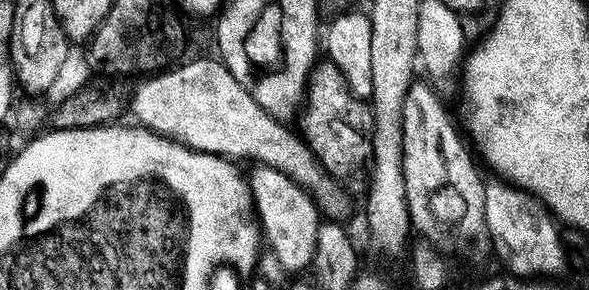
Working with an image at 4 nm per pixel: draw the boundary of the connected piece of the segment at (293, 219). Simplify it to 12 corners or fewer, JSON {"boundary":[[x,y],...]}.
{"boundary":[[285,173],[249,174],[254,211],[284,273],[312,265],[321,216]]}

